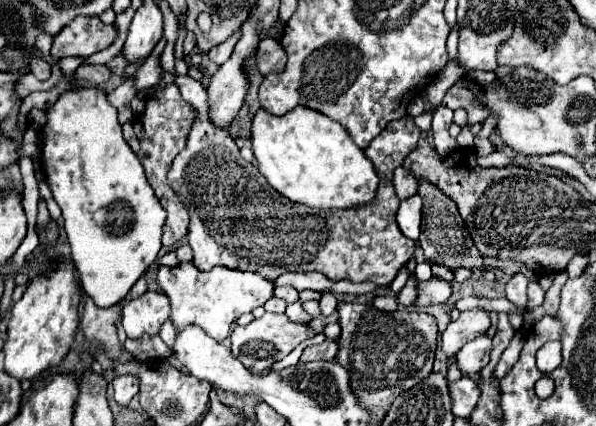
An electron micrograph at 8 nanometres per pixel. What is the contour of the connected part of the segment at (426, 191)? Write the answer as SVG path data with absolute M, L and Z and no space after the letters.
M421 179L419 181L419 195L423 197L423 223L421 223L421 237L419 237L419 243L421 243L421 247L423 247L423 251L425 251L425 259L427 261L433 261L433 263L439 263L439 265L445 265L447 269L459 269L459 267L471 267L471 269L485 269L485 267L497 267L497 269L501 269L503 273L507 273L507 275L515 275L515 273L523 273L525 277L529 277L531 281L535 279L535 273L531 273L531 269L527 269L523 263L519 263L519 261L503 261L503 259L493 259L493 257L483 257L481 253L479 253L479 249L475 249L475 245L473 245L473 239L469 237L469 231L467 231L467 237L465 237L465 223L463 223L463 219L461 219L461 215L459 215L459 211L457 211L457 205L455 205L455 201L451 201L441 189L437 189L435 185L431 185L429 181L425 181L425 179Z

